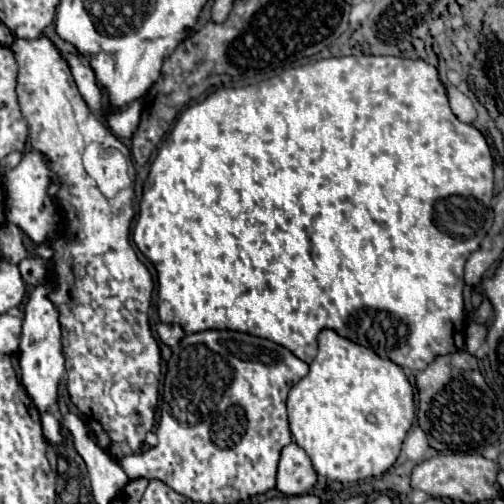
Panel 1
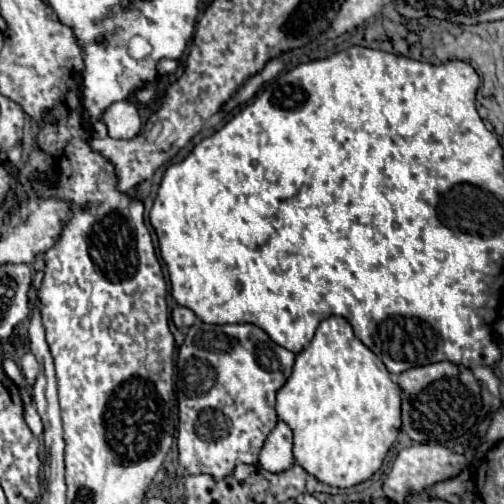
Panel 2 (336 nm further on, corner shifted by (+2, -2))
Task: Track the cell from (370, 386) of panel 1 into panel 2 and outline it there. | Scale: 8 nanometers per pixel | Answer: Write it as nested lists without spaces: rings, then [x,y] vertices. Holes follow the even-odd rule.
[[[340,317],[324,319],[312,343],[296,355],[292,375],[276,395],[276,413],[294,433],[294,457],[318,481],[352,487],[370,479],[402,425],[402,389],[390,379],[386,365],[354,337]]]

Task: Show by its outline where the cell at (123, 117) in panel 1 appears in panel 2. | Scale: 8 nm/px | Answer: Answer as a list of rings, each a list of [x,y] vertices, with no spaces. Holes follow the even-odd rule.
[[[132,101],[112,103],[102,113],[102,121],[108,127],[108,135],[114,139],[132,139],[142,127],[138,107]]]

